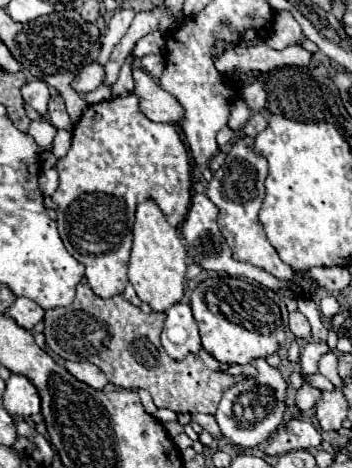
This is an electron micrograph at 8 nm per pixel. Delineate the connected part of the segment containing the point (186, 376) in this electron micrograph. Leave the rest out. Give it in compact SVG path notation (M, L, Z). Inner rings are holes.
M85 281L77 285L75 301L67 307L47 309L43 323L47 347L59 357L69 361L89 361L107 375L109 383L133 391L145 389L151 393L157 407L175 413L215 415L221 395L237 381L233 375L207 369L193 353L185 357L185 361L171 359L159 341L165 313L147 315L123 299L123 295L101 299Z

